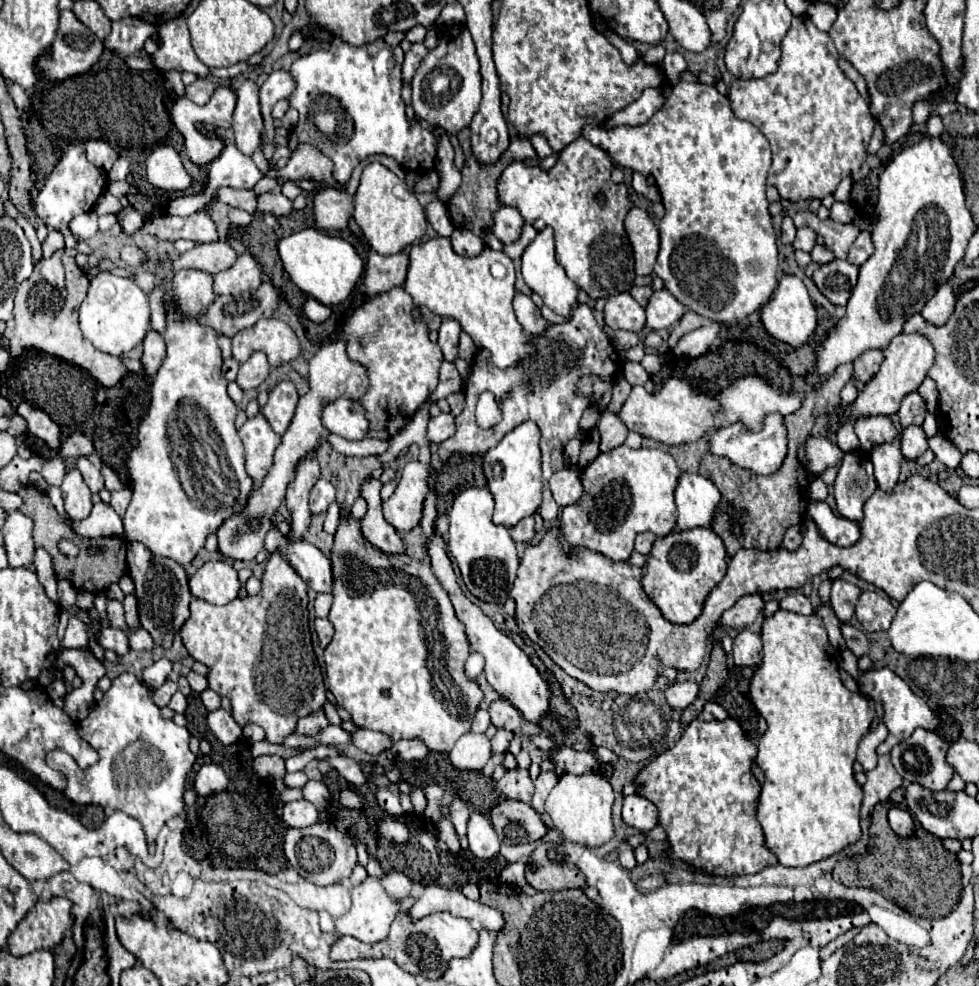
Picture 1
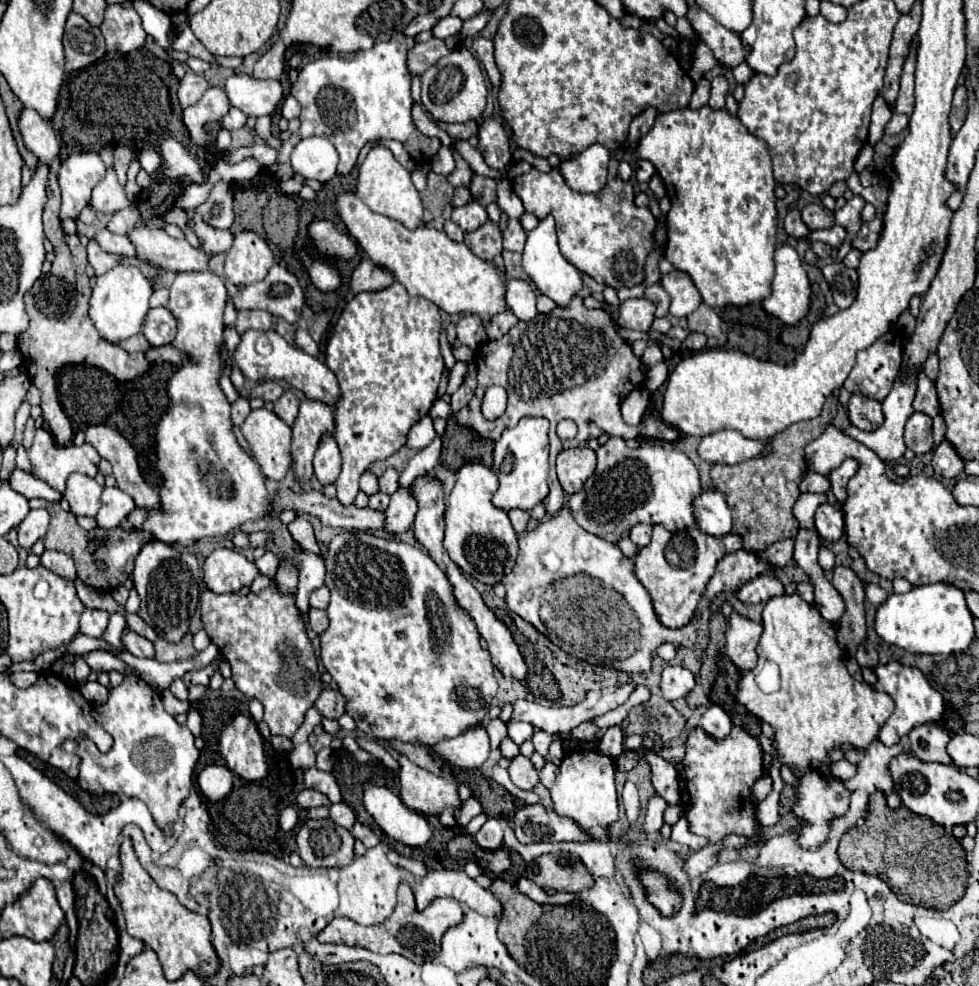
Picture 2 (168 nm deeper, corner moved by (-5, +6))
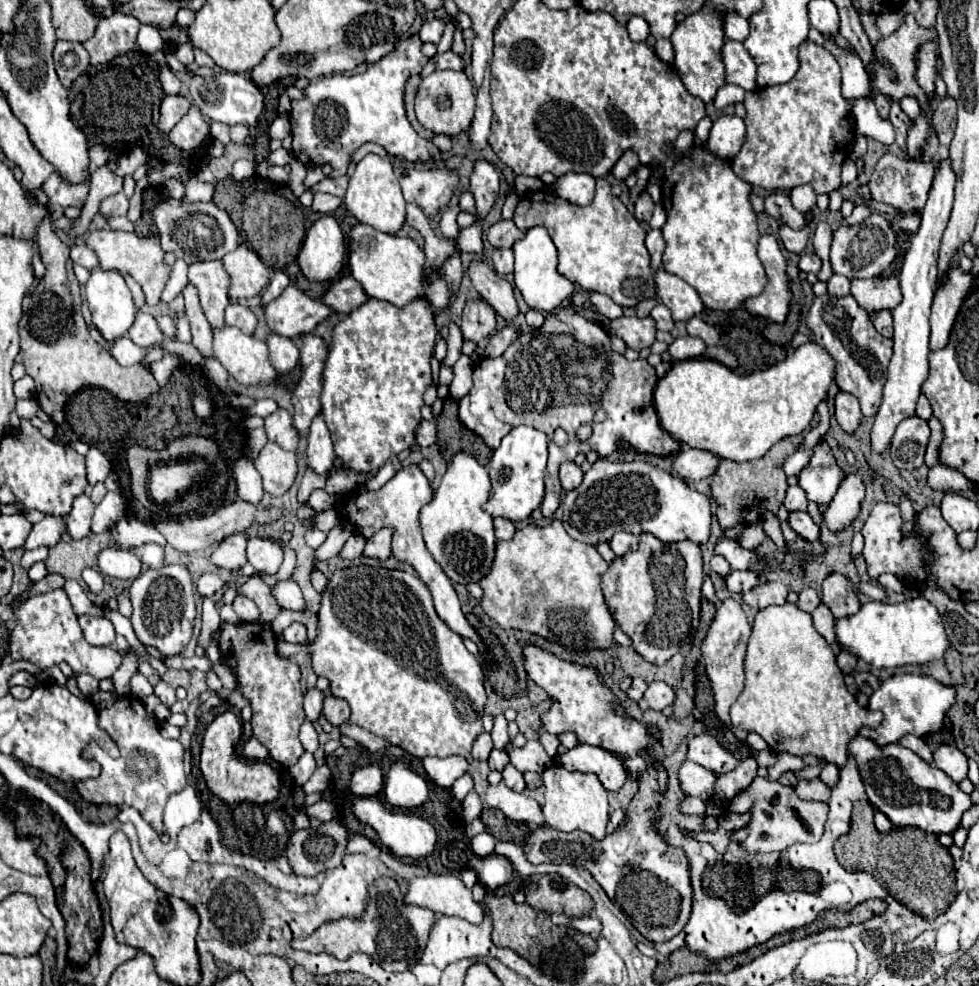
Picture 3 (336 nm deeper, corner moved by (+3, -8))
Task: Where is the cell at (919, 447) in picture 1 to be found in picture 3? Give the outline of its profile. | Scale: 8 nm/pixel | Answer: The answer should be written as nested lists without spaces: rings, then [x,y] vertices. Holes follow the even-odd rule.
[[[919,416],[905,418],[891,440],[891,460],[897,468],[913,470],[923,466],[923,456],[929,440],[929,426],[927,420]]]

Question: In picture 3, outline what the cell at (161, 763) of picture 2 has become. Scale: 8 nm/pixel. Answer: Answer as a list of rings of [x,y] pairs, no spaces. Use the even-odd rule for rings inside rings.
[[[123,696],[117,698],[111,708],[99,712],[99,726],[109,732],[109,736],[119,744],[119,758],[111,758],[95,741],[91,741],[83,751],[84,758],[95,758],[103,770],[97,778],[77,782],[79,794],[91,804],[115,804],[133,806],[151,824],[157,834],[165,832],[163,808],[171,792],[185,788],[187,778],[183,770],[183,746],[179,740],[167,740],[159,734],[159,724],[147,716],[138,699]]]

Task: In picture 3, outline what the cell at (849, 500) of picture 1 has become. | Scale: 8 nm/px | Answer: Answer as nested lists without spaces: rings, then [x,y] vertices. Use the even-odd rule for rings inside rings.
[[[819,442],[813,448],[813,456],[809,464],[801,468],[797,478],[799,478],[799,486],[807,494],[807,500],[817,504],[829,504],[845,474],[837,466],[829,444]]]

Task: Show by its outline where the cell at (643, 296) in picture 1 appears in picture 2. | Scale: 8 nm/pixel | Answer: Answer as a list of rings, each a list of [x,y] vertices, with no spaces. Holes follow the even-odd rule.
[[[661,284],[647,286],[647,290],[645,290],[645,298],[651,300],[651,302],[657,306],[657,310],[655,310],[655,318],[663,318],[663,316],[667,316],[667,310],[669,310],[669,296],[667,296],[667,292],[663,290]]]

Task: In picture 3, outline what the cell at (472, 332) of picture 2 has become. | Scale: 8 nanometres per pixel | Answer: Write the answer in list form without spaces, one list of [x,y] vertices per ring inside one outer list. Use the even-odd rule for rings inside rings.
[[[467,300],[463,308],[463,322],[461,322],[461,332],[465,340],[481,342],[487,338],[497,324],[497,314],[493,312],[493,306],[487,304],[485,300]]]

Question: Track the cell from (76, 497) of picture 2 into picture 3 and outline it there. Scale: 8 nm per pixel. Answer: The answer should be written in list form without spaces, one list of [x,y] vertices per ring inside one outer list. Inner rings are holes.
[[[81,494],[73,502],[73,510],[69,512],[67,520],[67,532],[71,534],[73,540],[81,540],[91,532],[91,518],[93,518],[95,504],[91,502],[89,496]]]

